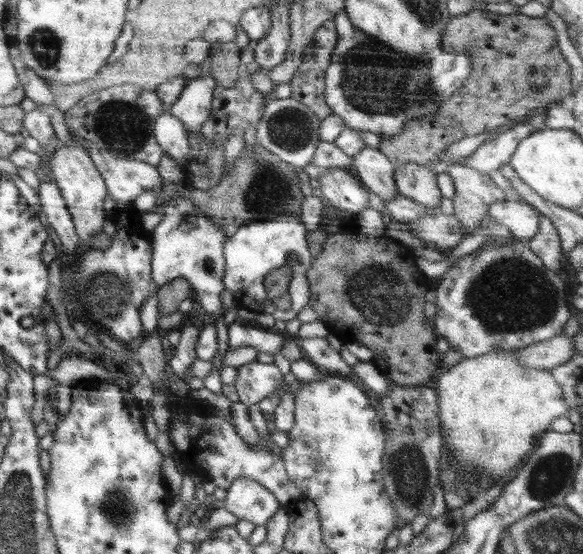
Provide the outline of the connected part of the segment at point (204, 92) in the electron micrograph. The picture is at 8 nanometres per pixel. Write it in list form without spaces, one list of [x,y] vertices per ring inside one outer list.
[[[208,74],[189,79],[178,99],[168,107],[170,115],[184,122],[186,134],[203,131],[216,87],[216,79]]]

